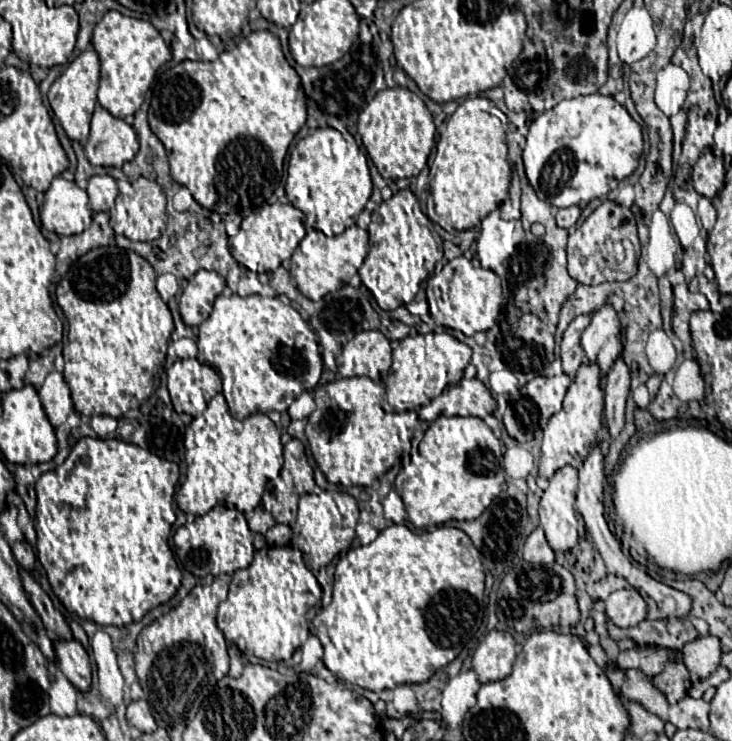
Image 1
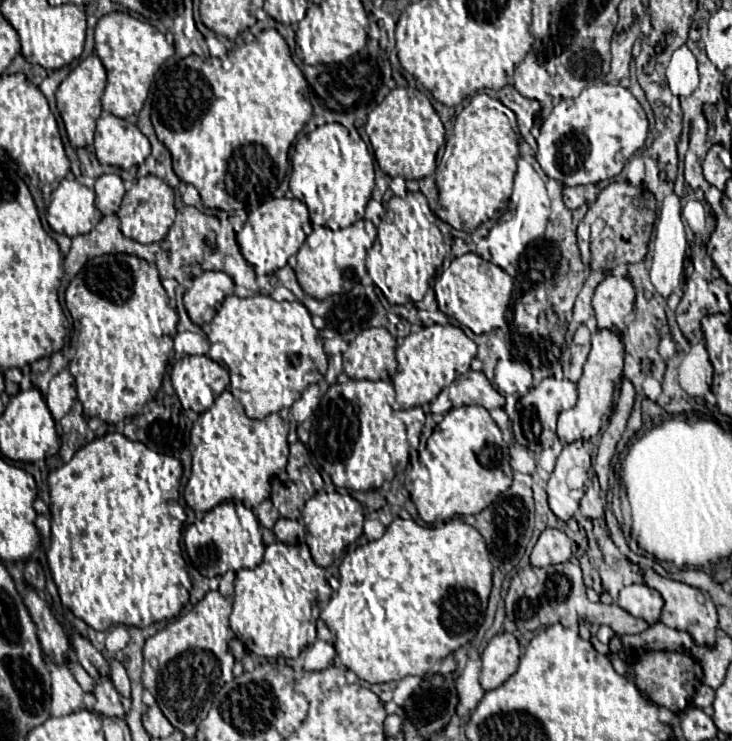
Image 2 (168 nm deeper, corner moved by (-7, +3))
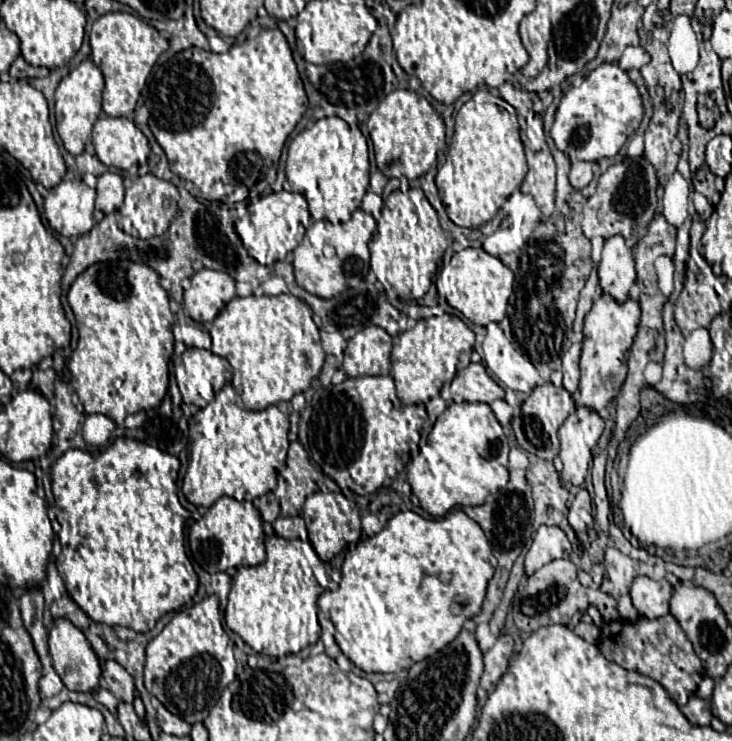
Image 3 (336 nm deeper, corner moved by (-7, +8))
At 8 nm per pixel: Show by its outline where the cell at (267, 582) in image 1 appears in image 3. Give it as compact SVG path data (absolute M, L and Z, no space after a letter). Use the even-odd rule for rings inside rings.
M274 535L266 537L264 543L266 561L254 567L240 567L232 577L224 621L256 653L278 658L298 653L317 642L321 632L318 595L331 588L333 583L308 540L288 540Z

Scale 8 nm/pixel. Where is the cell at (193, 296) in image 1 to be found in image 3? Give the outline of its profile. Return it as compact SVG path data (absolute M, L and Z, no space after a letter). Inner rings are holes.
M202 269L184 291L184 313L198 323L210 323L234 295L234 279L228 273Z

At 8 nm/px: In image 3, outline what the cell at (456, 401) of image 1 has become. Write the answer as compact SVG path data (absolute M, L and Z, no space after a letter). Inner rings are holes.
M470 363L466 369L458 371L454 381L441 389L441 396L445 401L462 403L492 403L496 399L504 399L504 389L486 373L482 363Z

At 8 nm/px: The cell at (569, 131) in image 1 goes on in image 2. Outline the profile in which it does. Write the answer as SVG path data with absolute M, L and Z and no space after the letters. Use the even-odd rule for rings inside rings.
M602 84L602 86L588 86L580 92L578 98L562 100L554 106L550 116L544 120L538 136L538 150L536 160L546 172L548 178L556 180L562 186L588 186L598 184L602 180L610 180L618 176L628 162L646 142L648 136L648 120L646 112L638 104L638 100L630 94L630 90L622 88L620 84Z

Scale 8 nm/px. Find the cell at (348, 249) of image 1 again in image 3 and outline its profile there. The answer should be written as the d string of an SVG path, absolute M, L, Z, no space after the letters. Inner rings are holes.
M356 209L350 221L332 225L330 221L320 220L306 229L304 241L294 249L294 277L296 283L308 293L330 299L356 287L370 271L370 251L368 241L377 227L376 220L369 214Z

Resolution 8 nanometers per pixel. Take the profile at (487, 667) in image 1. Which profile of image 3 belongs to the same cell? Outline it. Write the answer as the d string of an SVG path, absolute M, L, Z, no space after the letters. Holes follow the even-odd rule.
M500 635L496 645L484 653L484 673L482 673L482 681L480 687L484 691L492 691L494 685L500 681L500 677L506 673L508 669L508 661L512 657L512 647L514 641L510 635Z

